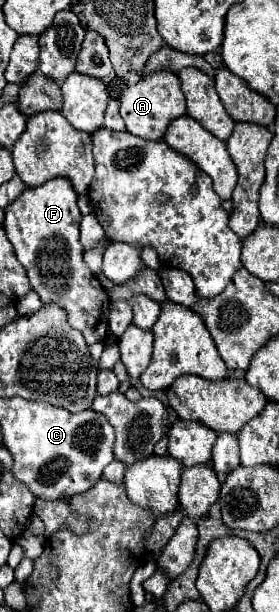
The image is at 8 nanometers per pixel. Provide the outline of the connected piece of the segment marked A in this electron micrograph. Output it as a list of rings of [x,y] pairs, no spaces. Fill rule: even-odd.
[[[159,69],[157,73],[149,73],[145,77],[141,77],[139,83],[129,85],[123,91],[119,103],[121,103],[121,117],[125,121],[127,131],[141,139],[161,139],[167,125],[173,119],[185,115],[185,111],[187,111],[179,77],[175,73],[169,73],[169,69],[167,71]]]

